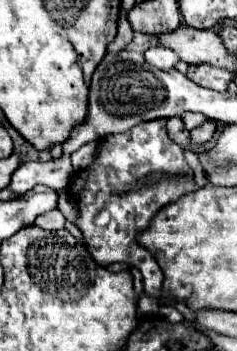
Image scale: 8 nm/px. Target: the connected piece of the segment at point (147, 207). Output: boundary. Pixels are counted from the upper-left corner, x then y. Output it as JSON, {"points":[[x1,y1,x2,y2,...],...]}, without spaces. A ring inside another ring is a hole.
{"points":[[155,119,151,123,135,125,131,131,107,135,103,141,99,141,99,153,95,161,89,167,77,171,69,181,69,193,79,207,77,227,81,229,93,259,99,265,125,263,125,265,137,267,143,275,145,295,149,297,159,297,161,293,161,287,163,287,161,267,157,265,155,257,143,245,137,243,137,235,151,225,155,213,161,207,197,189,193,181,175,183,173,179,161,179,159,183,143,187,143,189,135,187,135,181,149,177,149,173,171,173,173,175,177,171,179,173,189,171,183,159,183,149,169,149,169,135,163,123,165,123,163,119],[119,187,121,189,125,187,125,193,117,195]]}

